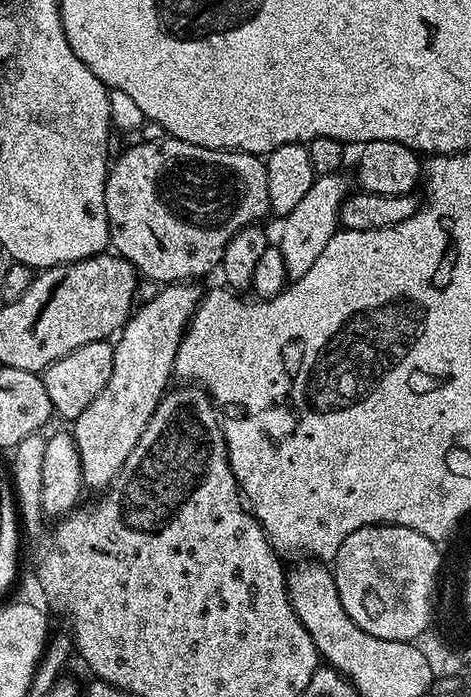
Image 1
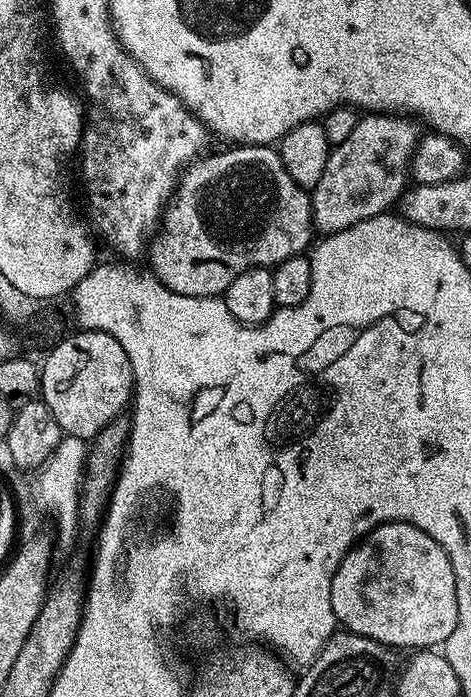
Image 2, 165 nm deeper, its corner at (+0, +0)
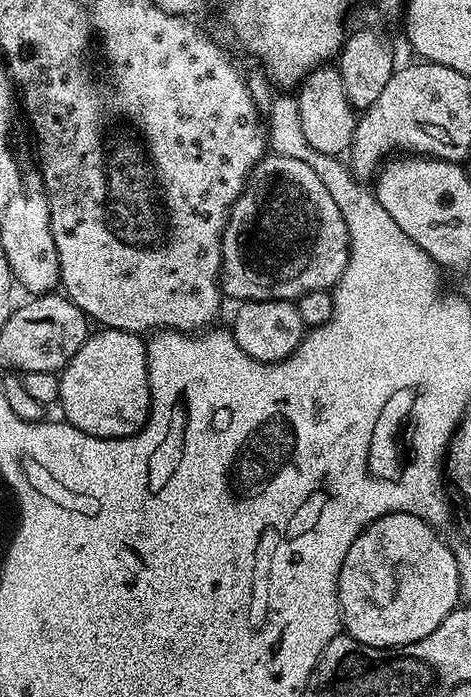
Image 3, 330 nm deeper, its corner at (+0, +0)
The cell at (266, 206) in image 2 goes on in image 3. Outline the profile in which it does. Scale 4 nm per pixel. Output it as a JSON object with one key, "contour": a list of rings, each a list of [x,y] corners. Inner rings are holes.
{"contour":[[[268,154],[254,165],[252,173],[248,175],[248,181],[244,183],[239,198],[228,214],[228,224],[224,227],[224,237],[220,245],[222,246],[220,287],[227,299],[229,296],[230,299],[236,300],[235,302],[250,300],[291,300],[295,302],[307,292],[322,292],[331,289],[340,281],[340,276],[346,270],[348,261],[348,227],[346,222],[342,222],[342,210],[338,210],[338,202],[330,198],[330,190],[322,186],[322,178],[318,178],[318,174],[314,174],[314,170],[310,170],[306,162],[298,162],[298,158],[282,158],[275,154]]]}

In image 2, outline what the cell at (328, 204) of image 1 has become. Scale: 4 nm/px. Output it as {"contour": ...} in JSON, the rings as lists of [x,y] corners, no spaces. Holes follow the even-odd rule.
{"contour":[[[378,112],[359,117],[346,142],[329,151],[326,170],[311,189],[312,222],[317,233],[341,232],[366,218],[385,215],[391,209],[388,207],[399,201],[410,180],[412,155],[422,139],[415,126],[404,114]]]}

